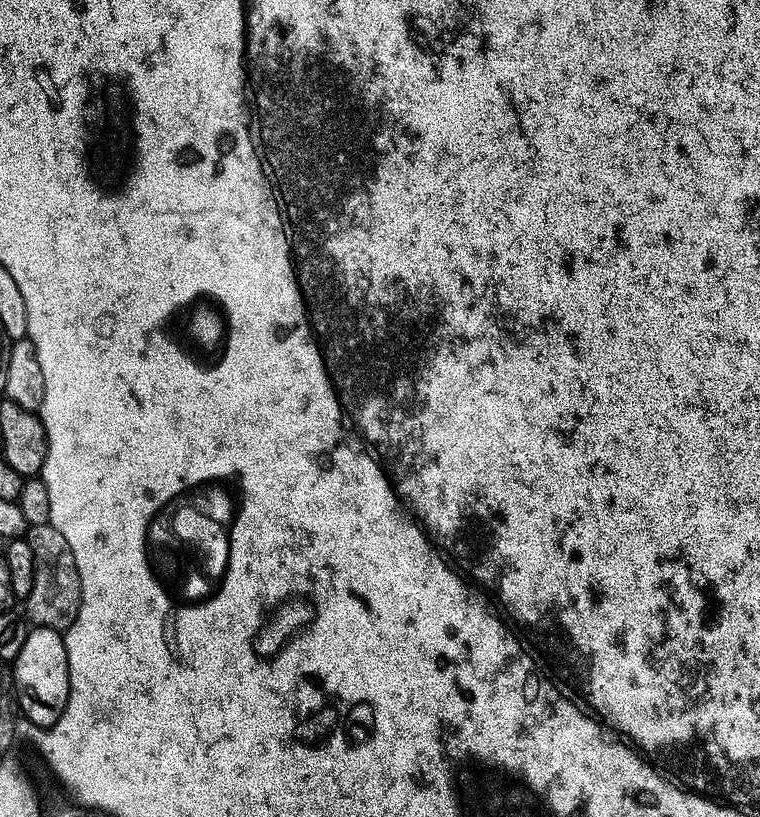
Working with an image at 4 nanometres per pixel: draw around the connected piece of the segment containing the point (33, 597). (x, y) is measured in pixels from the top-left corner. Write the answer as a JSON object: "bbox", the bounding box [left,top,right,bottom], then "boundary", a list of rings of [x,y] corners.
{"bbox":[26,523,82,634],"boundary":[[[51,523],[29,527],[26,535],[30,550],[34,550],[34,590],[30,590],[30,598],[26,601],[26,619],[29,625],[64,634],[78,622],[78,614],[82,610],[82,578],[78,574],[78,562],[74,562],[74,550],[70,550],[70,542],[58,534]]]}

